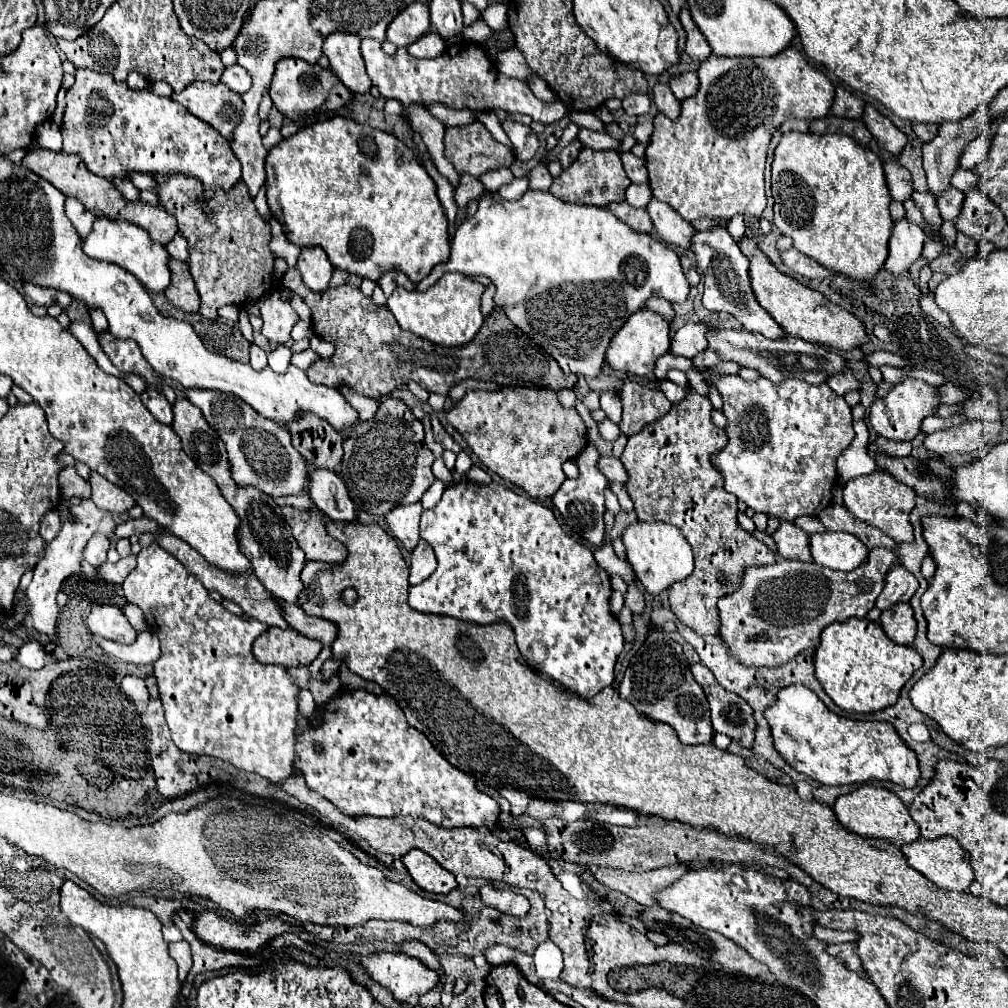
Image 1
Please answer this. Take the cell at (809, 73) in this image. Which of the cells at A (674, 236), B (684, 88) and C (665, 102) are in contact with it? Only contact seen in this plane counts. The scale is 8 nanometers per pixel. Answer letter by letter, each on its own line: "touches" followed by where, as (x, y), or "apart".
A: touches (672, 209)
B: touches (697, 90)
C: touches (671, 118)

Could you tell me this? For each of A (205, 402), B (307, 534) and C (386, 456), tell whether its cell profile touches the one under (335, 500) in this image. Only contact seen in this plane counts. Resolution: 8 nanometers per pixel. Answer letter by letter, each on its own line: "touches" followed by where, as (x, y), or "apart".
A: touches (307, 479)
B: touches (320, 512)
C: touches (347, 491)

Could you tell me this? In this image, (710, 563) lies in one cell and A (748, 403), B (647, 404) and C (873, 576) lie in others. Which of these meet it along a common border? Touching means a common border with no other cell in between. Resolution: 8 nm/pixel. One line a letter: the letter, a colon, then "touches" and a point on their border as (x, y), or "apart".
A: touches (718, 471)
B: touches (651, 422)
C: touches (737, 590)

